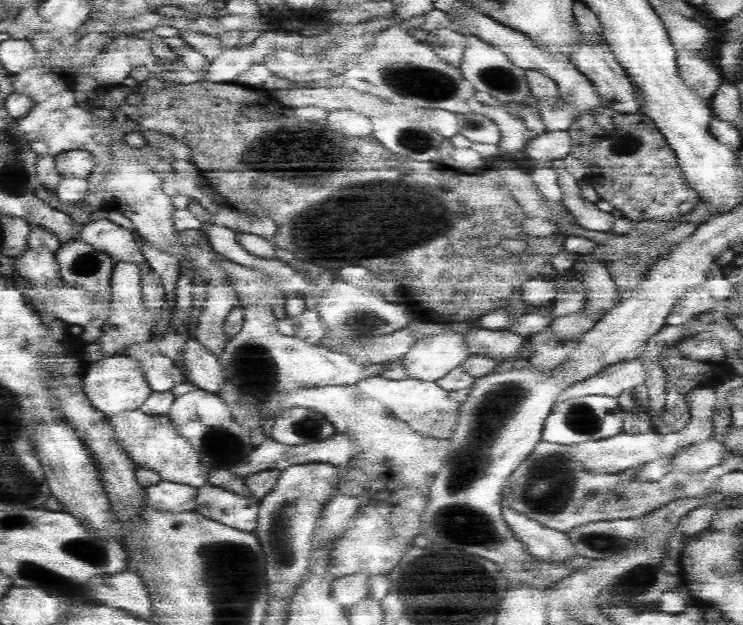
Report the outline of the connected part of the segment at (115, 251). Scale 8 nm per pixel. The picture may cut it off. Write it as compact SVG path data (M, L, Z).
M102 218L90 222L80 232L78 238L84 239L94 247L110 253L116 261L128 257L132 257L137 262L141 259L136 232L124 228L124 226L120 226L109 219Z

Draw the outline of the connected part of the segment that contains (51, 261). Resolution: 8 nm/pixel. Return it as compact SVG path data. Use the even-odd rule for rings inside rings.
M26 247L14 257L14 268L18 274L26 278L34 278L38 282L59 277L59 264L56 260L57 251L48 247L36 249Z

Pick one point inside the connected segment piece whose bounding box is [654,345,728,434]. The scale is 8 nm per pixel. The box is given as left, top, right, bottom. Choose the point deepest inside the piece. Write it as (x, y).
(681, 374)

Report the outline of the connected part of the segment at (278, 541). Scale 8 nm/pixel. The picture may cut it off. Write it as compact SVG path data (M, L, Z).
M310 462L280 471L272 490L260 499L256 530L266 556L267 586L275 596L290 596L297 588L304 571L308 570L312 546L312 532L321 508L329 498L337 475L335 465Z

